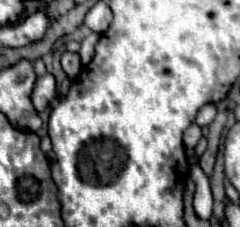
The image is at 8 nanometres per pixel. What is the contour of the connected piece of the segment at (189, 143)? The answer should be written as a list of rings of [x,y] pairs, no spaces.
[[[192,123],[192,125],[190,125],[186,131],[184,131],[184,145],[186,145],[188,149],[192,149],[192,147],[198,143],[200,135],[202,135],[200,127],[198,127],[196,123]]]

